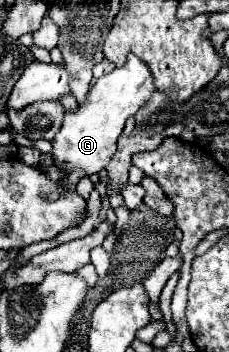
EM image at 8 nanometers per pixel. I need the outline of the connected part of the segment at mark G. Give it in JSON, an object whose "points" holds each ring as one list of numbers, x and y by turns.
{"points":[[129,55,123,67,117,67,115,71,95,81,95,85,87,93,87,101,79,105,75,113,65,113,63,127,51,141,51,157,61,173,61,179,57,181,59,193,73,191,81,177,89,177,105,169,105,165,117,151,117,137,121,135,127,117,135,115,153,91,155,85,151,71,135,55]]}

